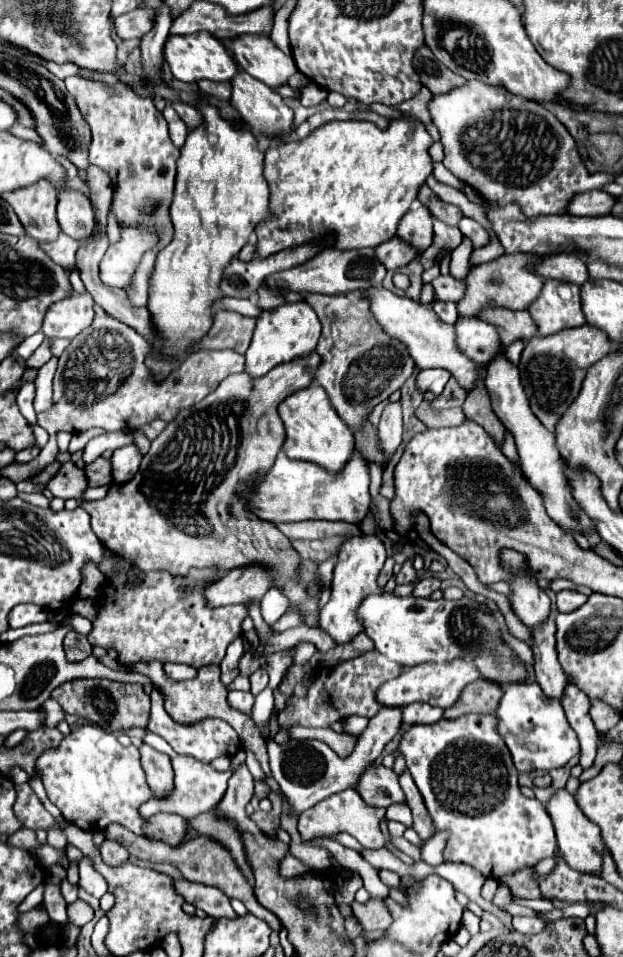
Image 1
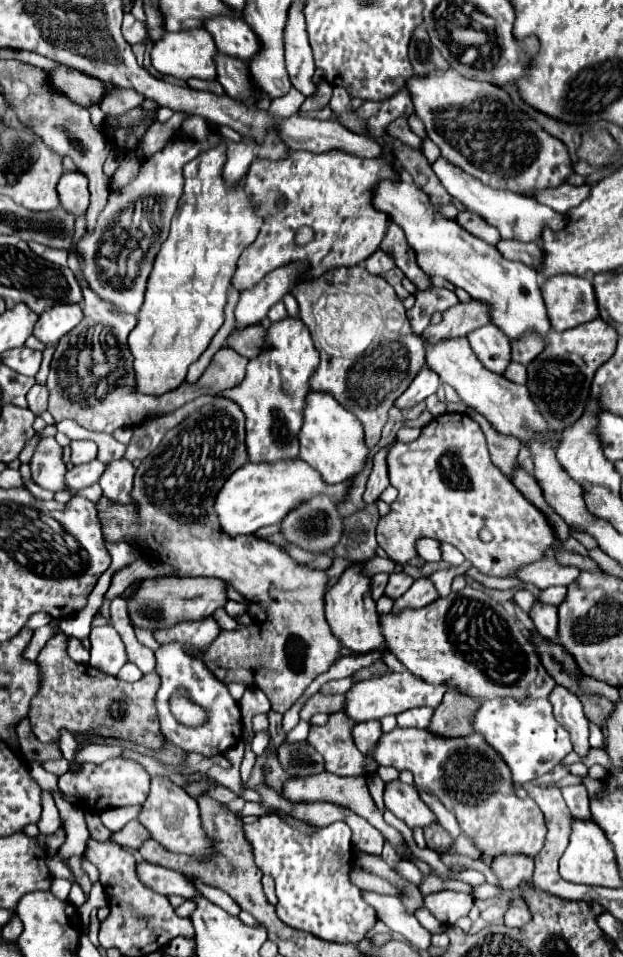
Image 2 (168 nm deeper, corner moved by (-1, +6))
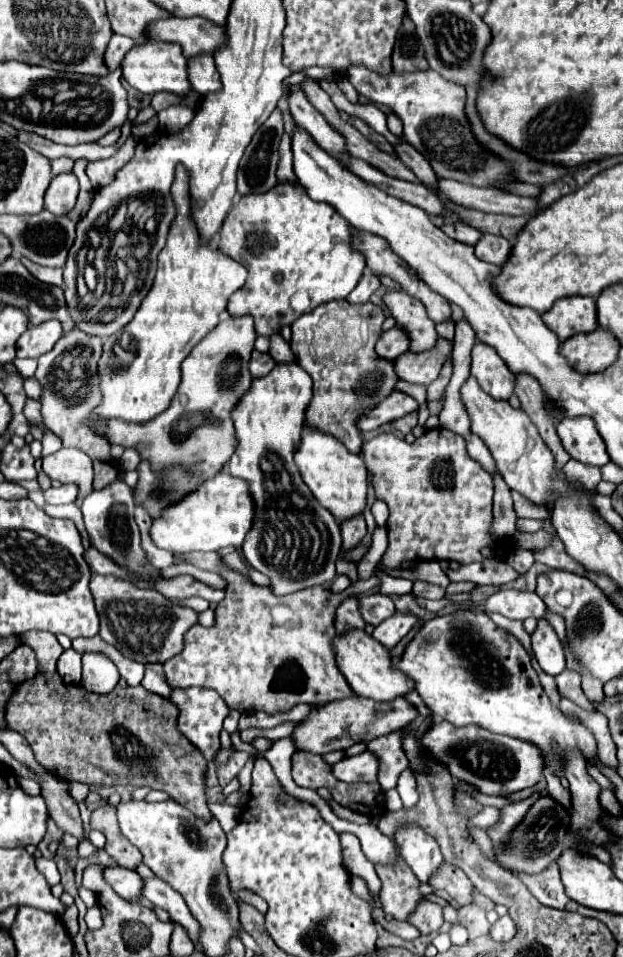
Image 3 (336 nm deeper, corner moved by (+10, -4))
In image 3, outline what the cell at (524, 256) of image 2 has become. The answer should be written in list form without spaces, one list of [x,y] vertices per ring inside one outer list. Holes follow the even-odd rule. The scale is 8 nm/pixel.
[[[484,235],[474,249],[476,249],[476,257],[480,257],[482,261],[504,265],[512,253],[512,243],[502,235]]]

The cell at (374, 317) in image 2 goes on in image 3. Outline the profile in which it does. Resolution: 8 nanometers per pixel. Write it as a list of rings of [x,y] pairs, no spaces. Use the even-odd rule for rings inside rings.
[[[336,299],[300,315],[292,323],[292,353],[314,381],[314,395],[306,409],[306,421],[344,441],[352,453],[360,453],[364,445],[362,433],[356,427],[358,419],[384,401],[400,381],[394,363],[376,355],[384,319],[382,307],[372,301],[352,305],[346,299]]]

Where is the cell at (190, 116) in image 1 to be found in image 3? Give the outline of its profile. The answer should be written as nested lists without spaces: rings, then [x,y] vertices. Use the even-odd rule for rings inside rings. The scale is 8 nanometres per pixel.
[[[282,181],[266,193],[242,195],[230,209],[224,225],[220,229],[218,247],[228,253],[234,261],[242,263],[248,269],[248,279],[228,299],[228,313],[232,315],[252,315],[256,333],[268,337],[284,325],[292,325],[296,317],[312,311],[316,305],[344,299],[356,287],[366,267],[366,257],[354,249],[354,239],[358,231],[344,221],[344,217],[328,203],[312,201],[300,181]],[[276,275],[282,279],[276,281]]]

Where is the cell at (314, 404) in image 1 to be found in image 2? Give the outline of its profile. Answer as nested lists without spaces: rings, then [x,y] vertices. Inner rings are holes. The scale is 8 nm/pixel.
[[[311,391],[307,395],[305,421],[299,433],[299,441],[301,441],[299,457],[305,463],[309,463],[315,471],[319,471],[321,479],[327,485],[353,481],[367,463],[369,449],[365,445],[365,435],[359,419],[355,419],[353,413],[349,413],[339,403],[335,403],[335,399],[327,393]]]

